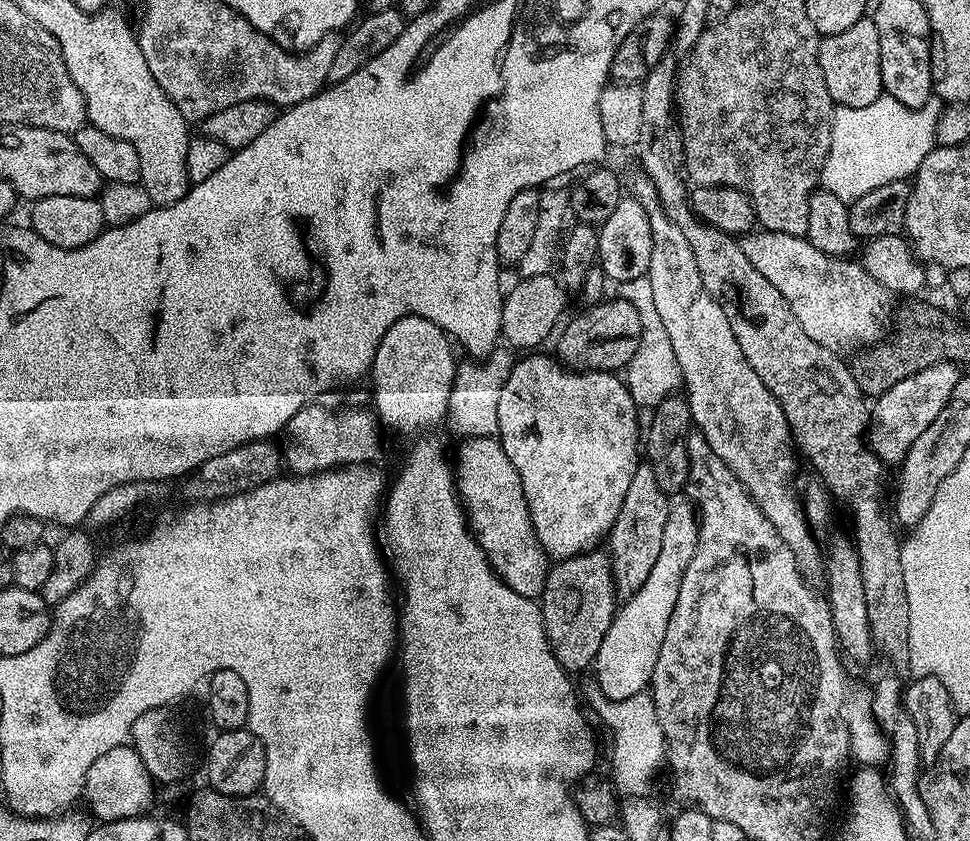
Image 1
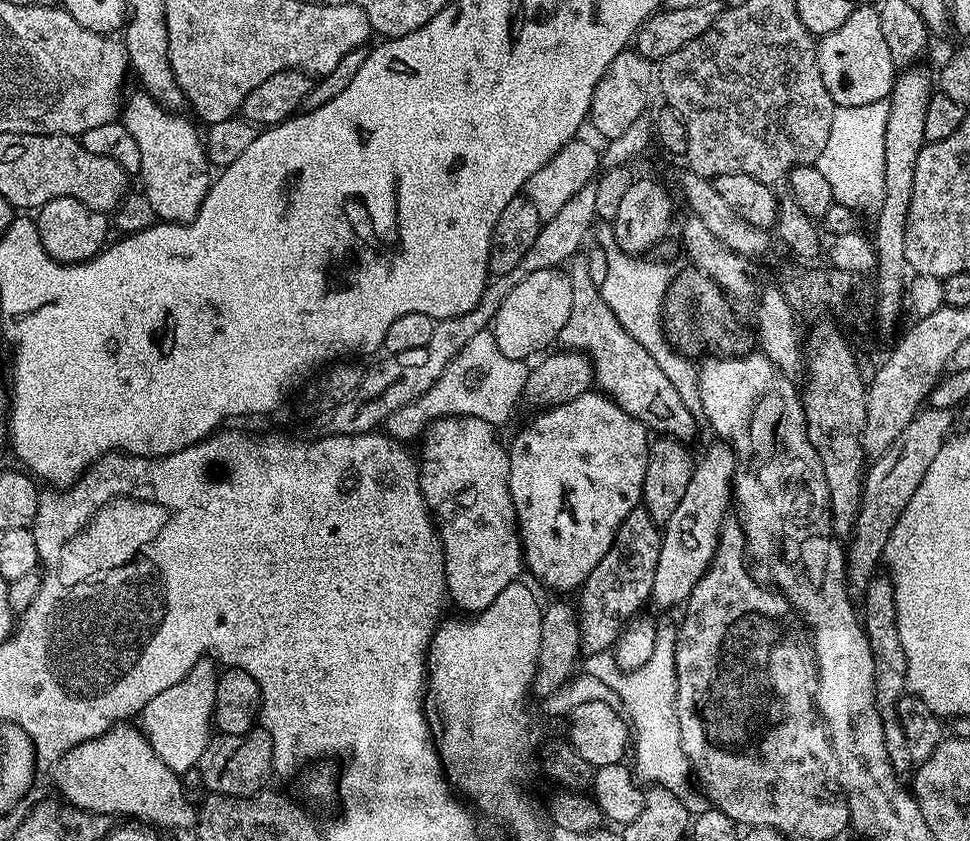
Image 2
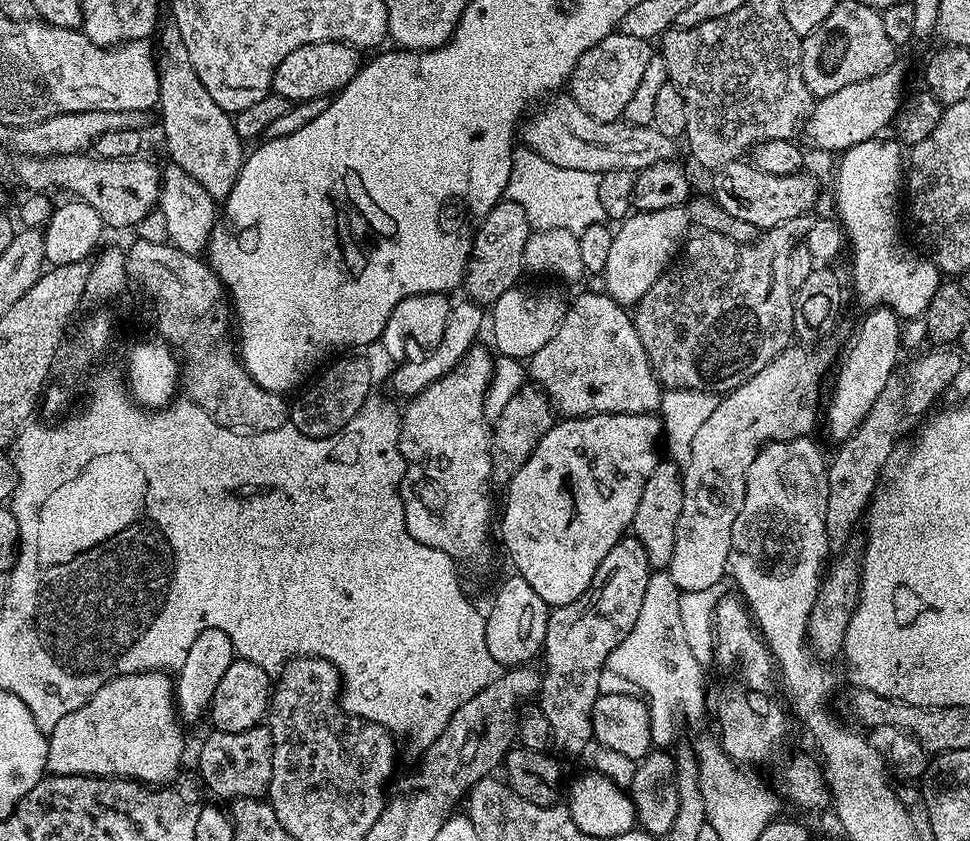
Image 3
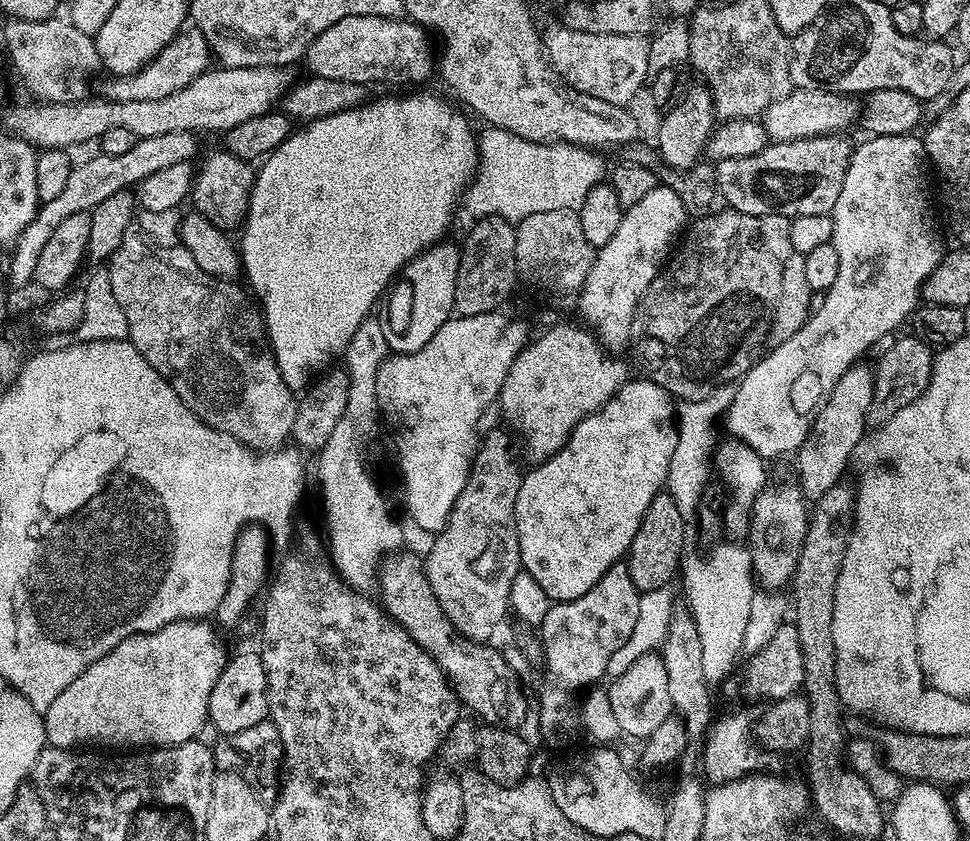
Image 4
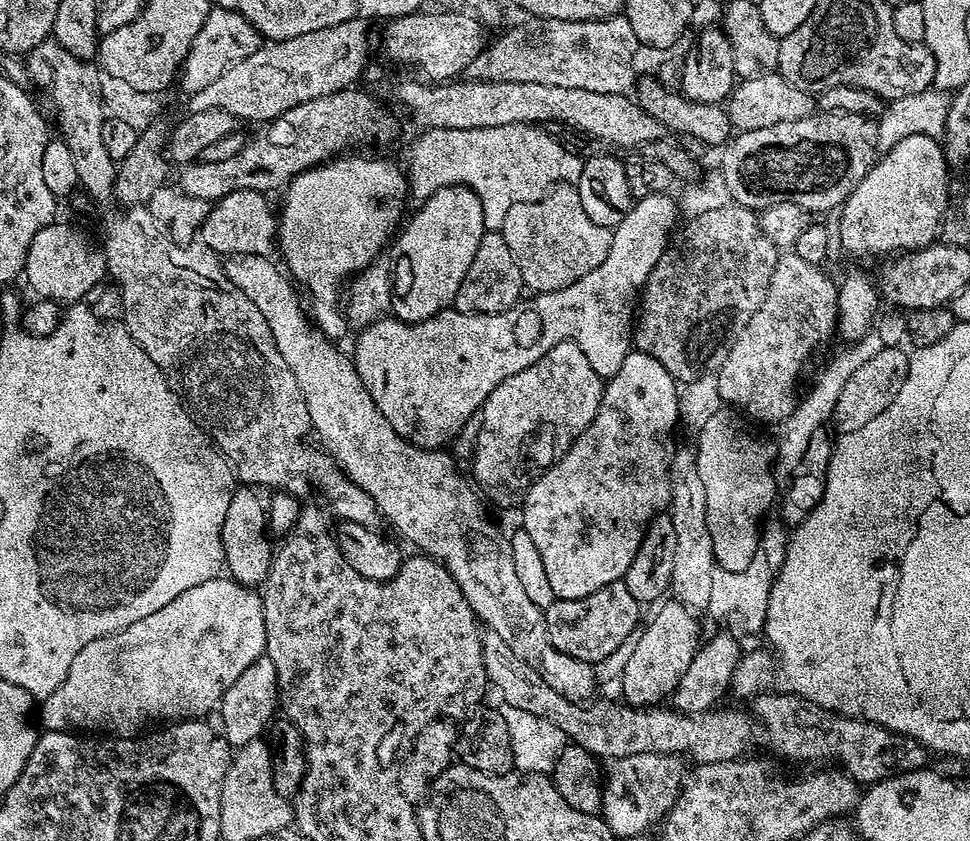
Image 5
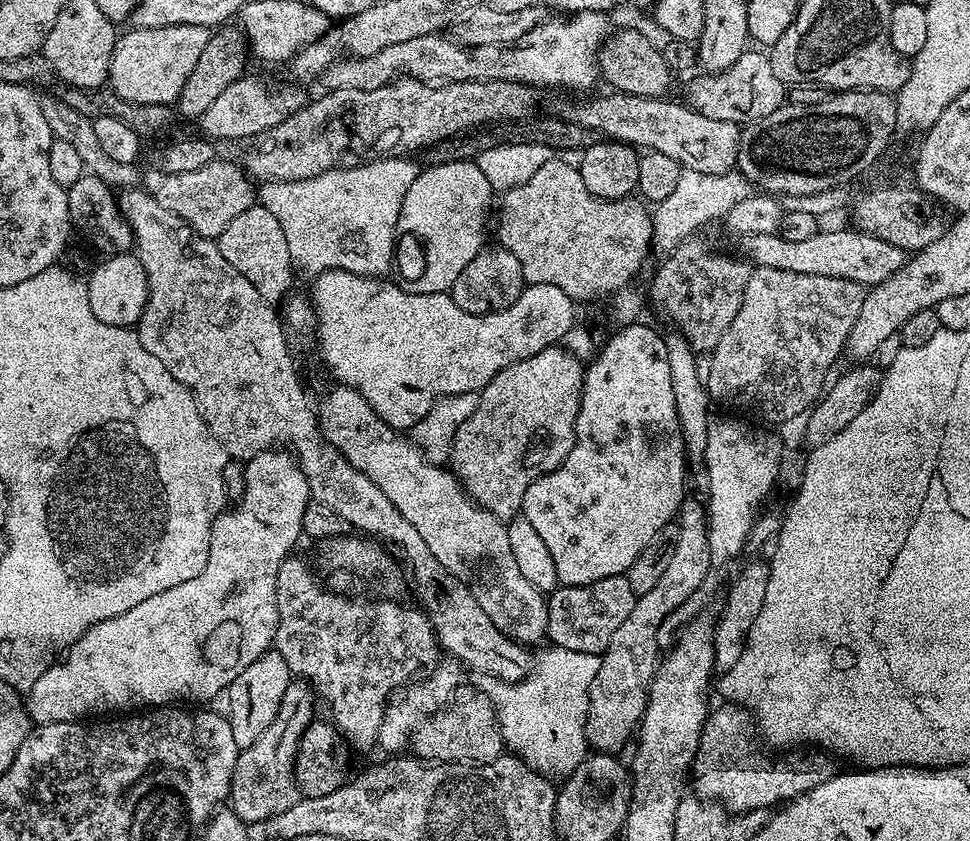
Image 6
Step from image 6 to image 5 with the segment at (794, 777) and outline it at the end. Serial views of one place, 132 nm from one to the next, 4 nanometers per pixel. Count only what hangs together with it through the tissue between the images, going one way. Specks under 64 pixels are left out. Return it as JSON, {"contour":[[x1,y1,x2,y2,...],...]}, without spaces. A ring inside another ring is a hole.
{"contour":[[765,690,759,696,751,697,751,715,764,719,764,736,768,744,780,756,788,760,836,760,840,759,839,767,861,786,876,784,896,775,897,772,918,772,929,767,930,753,919,742,908,736,897,736,895,732,882,726,870,723,869,720,859,720,853,716,842,716,839,712,831,712,801,696,790,692]]}

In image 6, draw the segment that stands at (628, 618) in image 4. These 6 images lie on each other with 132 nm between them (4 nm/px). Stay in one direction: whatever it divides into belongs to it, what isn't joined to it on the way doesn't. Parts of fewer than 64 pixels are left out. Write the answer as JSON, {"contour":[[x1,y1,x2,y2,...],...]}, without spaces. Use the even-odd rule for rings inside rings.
{"contour":[[627,575,602,578,589,584,569,584,557,587,547,597,548,635,547,639,557,648,579,652,603,653,614,630,626,622,626,614,634,610,637,594,630,590]]}

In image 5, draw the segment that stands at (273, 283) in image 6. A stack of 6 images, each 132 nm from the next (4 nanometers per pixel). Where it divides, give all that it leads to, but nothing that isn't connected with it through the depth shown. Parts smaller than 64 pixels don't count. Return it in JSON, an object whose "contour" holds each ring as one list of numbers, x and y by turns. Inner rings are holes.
{"contour":[[234,190,234,194,226,194,221,200,209,209,208,217,204,220,198,233,199,243,205,244,210,250,214,250,217,257,230,256,266,256,271,257,278,248,278,220,274,215,274,208,268,205,269,197,262,192,254,190]]}

